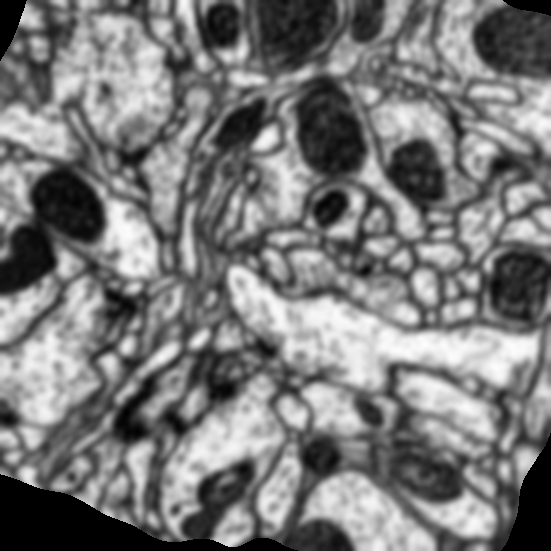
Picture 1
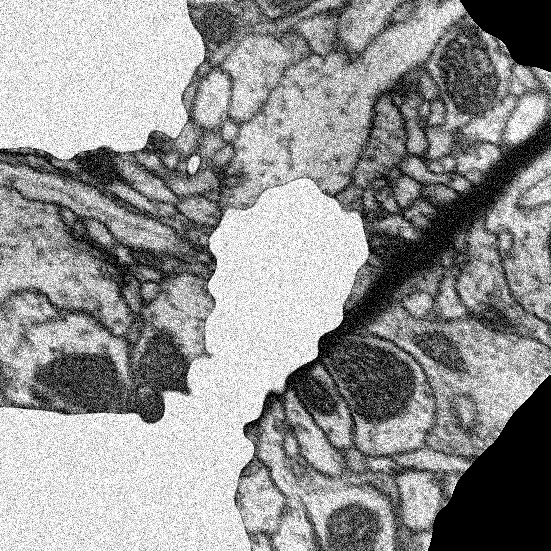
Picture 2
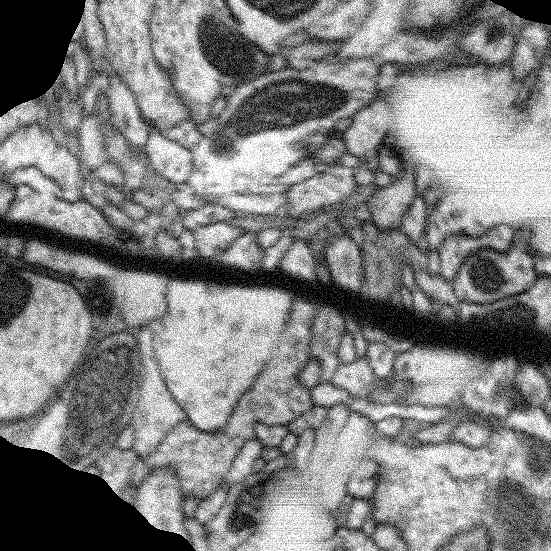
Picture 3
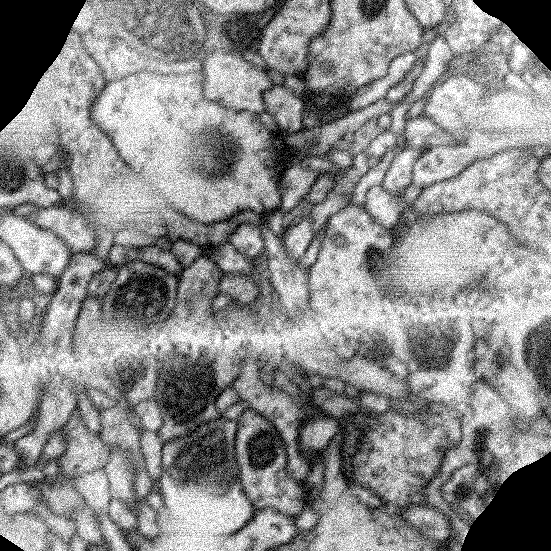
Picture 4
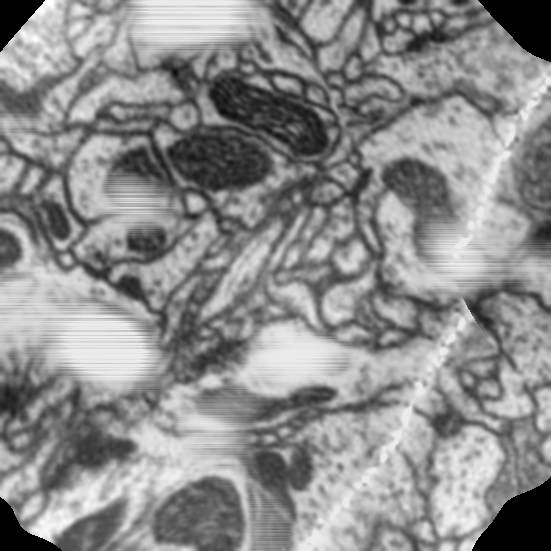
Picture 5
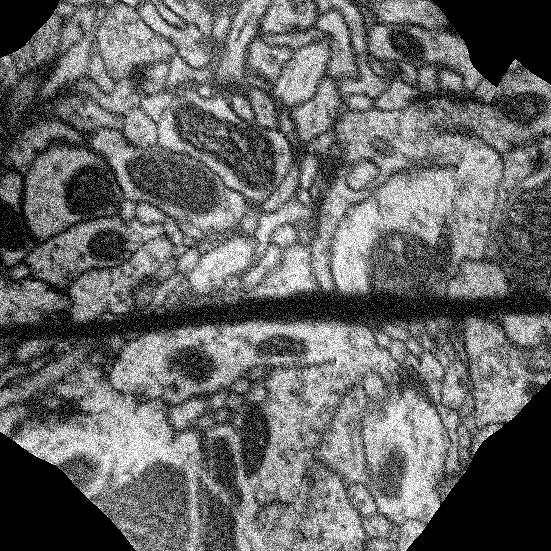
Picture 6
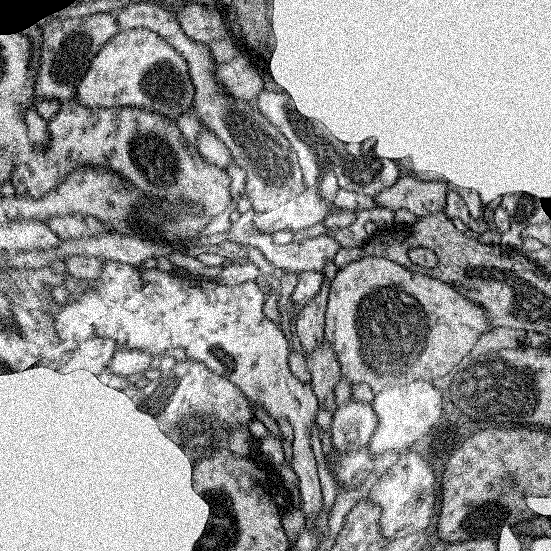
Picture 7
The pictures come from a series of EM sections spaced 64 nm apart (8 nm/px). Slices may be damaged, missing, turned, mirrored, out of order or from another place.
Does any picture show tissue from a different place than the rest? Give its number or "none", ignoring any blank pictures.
none

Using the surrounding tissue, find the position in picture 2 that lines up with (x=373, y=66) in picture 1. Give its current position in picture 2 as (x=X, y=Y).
(x=420, y=296)

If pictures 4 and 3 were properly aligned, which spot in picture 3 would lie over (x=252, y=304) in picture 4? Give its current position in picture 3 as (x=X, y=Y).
(x=357, y=238)

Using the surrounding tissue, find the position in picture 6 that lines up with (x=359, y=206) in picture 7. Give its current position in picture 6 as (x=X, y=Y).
(x=283, y=196)

